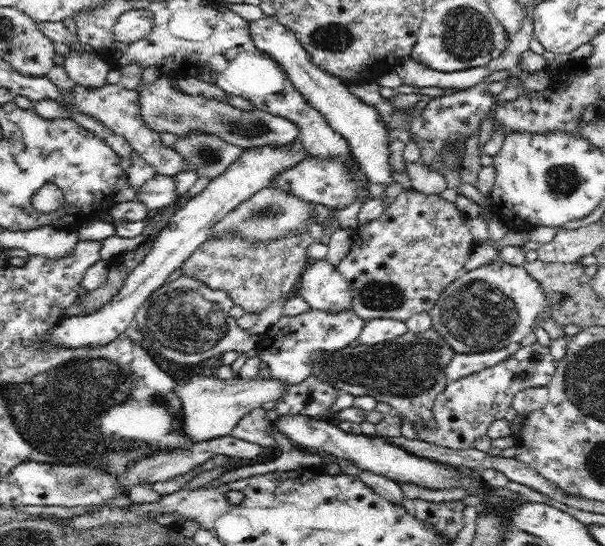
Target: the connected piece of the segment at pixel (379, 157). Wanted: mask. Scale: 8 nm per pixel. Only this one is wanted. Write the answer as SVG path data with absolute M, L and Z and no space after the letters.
M267 16L250 21L249 31L255 47L283 66L295 88L305 96L313 108L321 112L329 125L349 142L351 153L367 181L384 184L387 187L393 181L389 165L388 131L375 106L370 106L353 95L341 78L317 67L295 32L279 23L274 17Z

